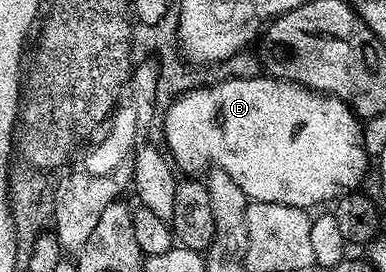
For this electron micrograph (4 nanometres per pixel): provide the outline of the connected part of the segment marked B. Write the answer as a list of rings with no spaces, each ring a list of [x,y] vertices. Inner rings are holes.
[[[263,77],[264,79],[228,79],[225,83],[216,83],[213,87],[208,87],[209,85],[201,85],[198,87],[193,87],[191,89],[185,90],[183,93],[176,96],[173,99],[172,104],[163,112],[164,114],[164,143],[163,146],[166,148],[167,154],[170,156],[171,162],[175,164],[177,168],[181,172],[184,173],[192,173],[195,167],[204,167],[207,168],[211,165],[213,168],[225,171],[226,173],[230,173],[230,177],[234,177],[234,181],[238,181],[238,185],[242,189],[242,193],[246,193],[248,195],[249,200],[255,201],[257,203],[277,203],[278,205],[290,205],[291,207],[302,207],[305,209],[313,209],[312,207],[316,207],[319,203],[324,203],[327,199],[330,201],[335,200],[337,197],[343,195],[345,192],[355,192],[357,188],[360,187],[360,178],[363,177],[364,174],[368,171],[368,151],[364,148],[364,135],[360,132],[360,126],[362,126],[361,120],[357,117],[355,113],[353,113],[350,108],[348,108],[344,102],[340,99],[336,99],[333,95],[322,95],[319,91],[311,91],[308,87],[303,87],[302,85],[298,85],[297,83],[291,83],[289,79],[273,79],[271,77]]]

